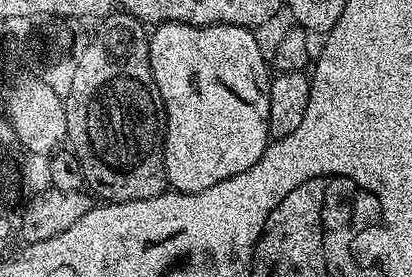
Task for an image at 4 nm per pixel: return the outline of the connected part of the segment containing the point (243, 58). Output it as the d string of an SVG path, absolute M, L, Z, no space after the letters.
M156 24L147 41L149 48L149 66L153 74L153 82L161 94L163 103L163 169L167 175L168 185L177 192L200 192L209 190L209 186L217 186L217 182L225 182L225 178L233 178L233 174L241 174L253 166L261 158L269 143L269 90L272 73L267 73L269 60L263 57L263 48L254 31L236 24Z

